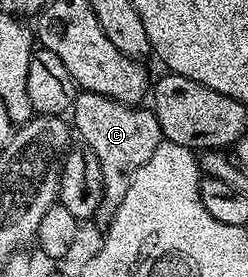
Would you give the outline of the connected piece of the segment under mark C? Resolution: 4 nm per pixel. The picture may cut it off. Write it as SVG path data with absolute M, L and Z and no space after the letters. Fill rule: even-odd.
M86 91L76 94L74 105L69 110L69 121L78 140L80 137L82 144L97 155L97 163L101 163L103 198L97 217L103 223L110 222L117 207L121 207L121 199L125 199L125 191L129 191L133 175L137 175L142 165L149 163L153 151L157 151L164 140L161 127L150 108L126 105L105 95Z

